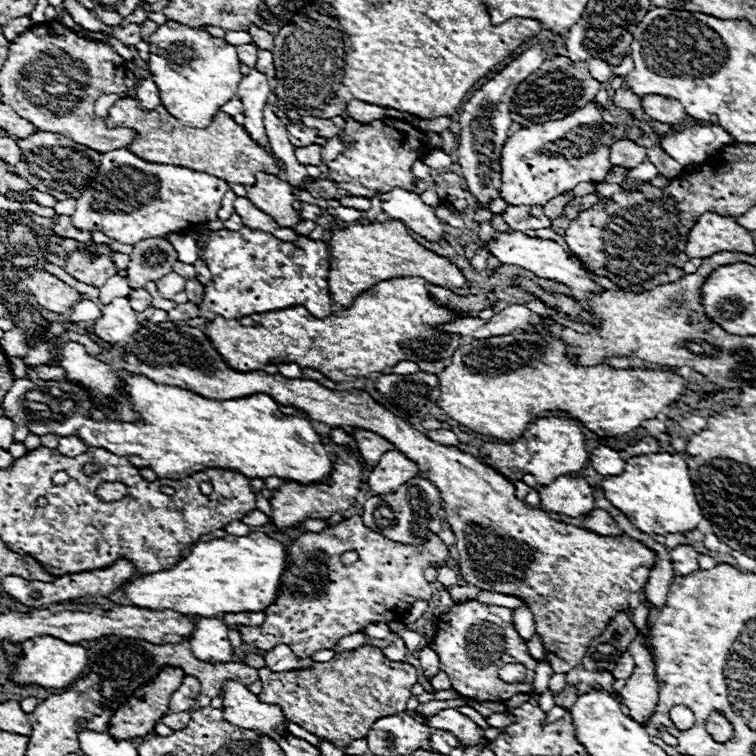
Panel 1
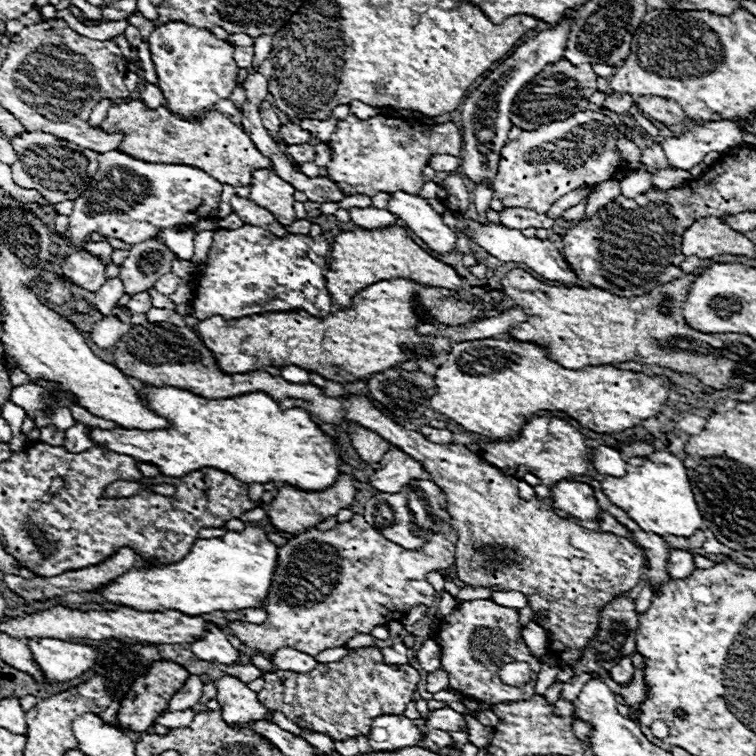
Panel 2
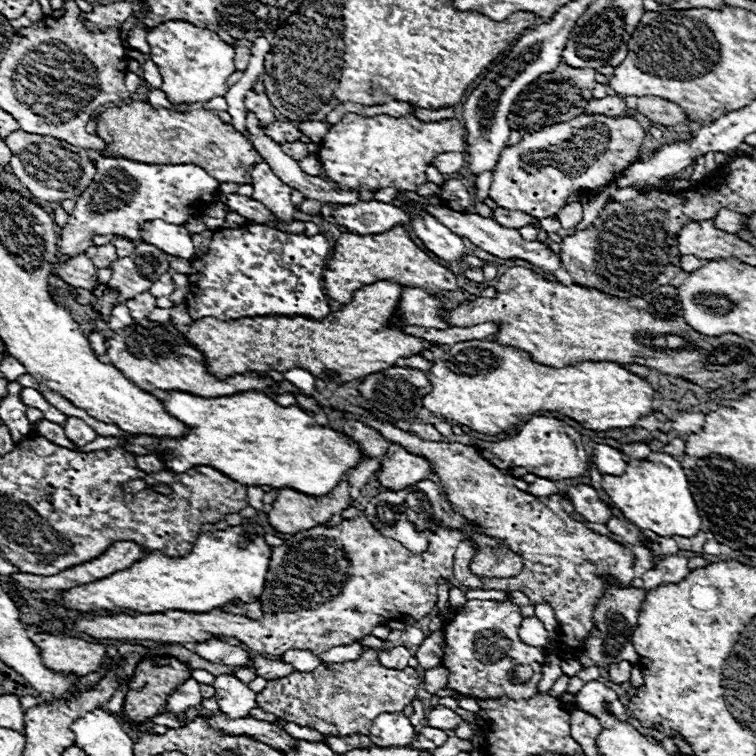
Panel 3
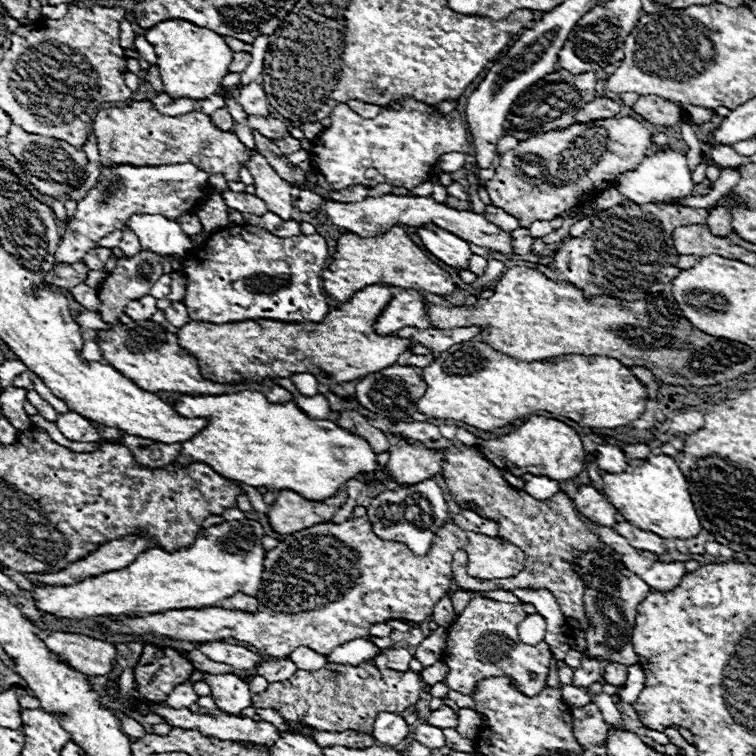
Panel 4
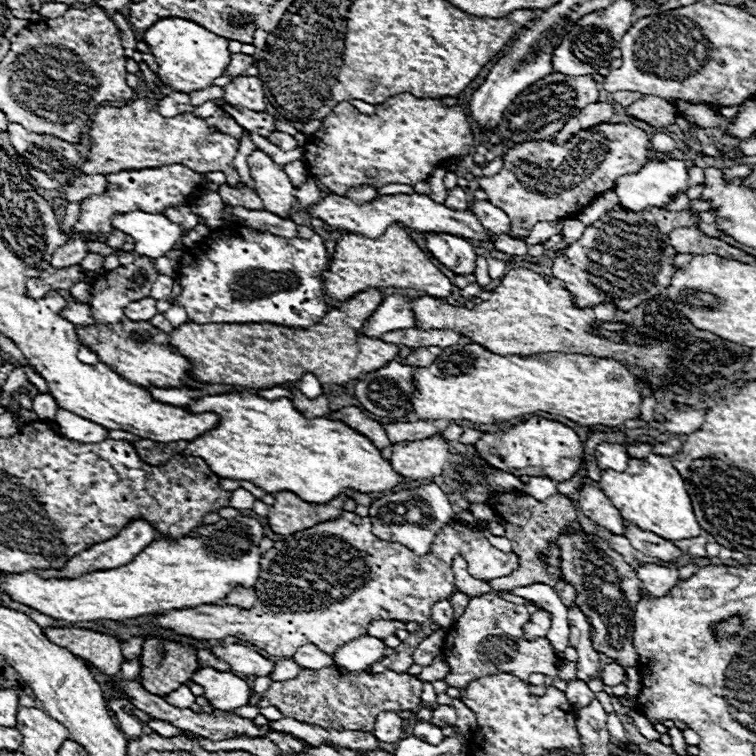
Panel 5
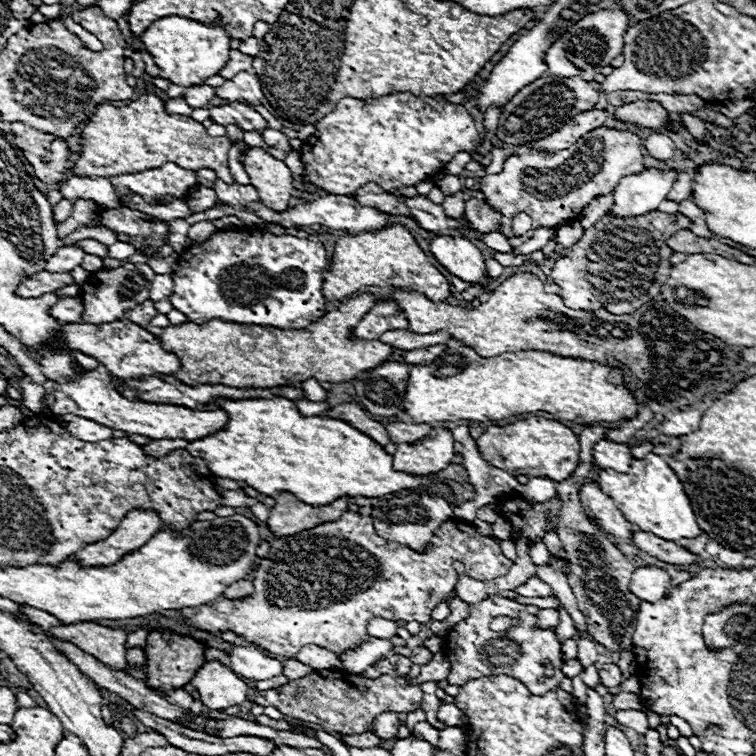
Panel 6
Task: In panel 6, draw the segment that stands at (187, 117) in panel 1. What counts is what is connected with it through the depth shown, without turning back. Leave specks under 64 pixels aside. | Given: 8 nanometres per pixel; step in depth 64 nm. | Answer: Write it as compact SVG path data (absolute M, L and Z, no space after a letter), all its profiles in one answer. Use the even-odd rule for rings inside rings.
M168 16L152 22L152 26L140 36L140 40L154 56L154 62L160 68L160 78L166 78L172 84L184 88L204 84L204 80L216 76L230 58L230 38L220 24L206 26L182 16Z

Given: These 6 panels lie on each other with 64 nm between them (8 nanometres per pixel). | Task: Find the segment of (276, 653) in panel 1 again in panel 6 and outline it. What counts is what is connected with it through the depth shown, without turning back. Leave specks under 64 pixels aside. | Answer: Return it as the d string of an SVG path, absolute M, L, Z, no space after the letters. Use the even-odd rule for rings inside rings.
M314 644L304 646L304 648L296 654L296 658L294 658L294 660L302 662L302 664L308 664L308 666L312 666L314 670L324 670L324 668L340 670L340 666L342 666L342 662L340 662L338 654L328 652L328 650L320 648L320 646L314 646Z

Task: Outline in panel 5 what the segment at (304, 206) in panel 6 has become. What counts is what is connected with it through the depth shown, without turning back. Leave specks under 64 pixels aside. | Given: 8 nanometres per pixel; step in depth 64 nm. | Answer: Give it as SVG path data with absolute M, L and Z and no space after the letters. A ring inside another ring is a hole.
M330 194L322 198L318 204L308 208L310 218L320 218L326 224L334 226L336 230L346 230L352 234L362 234L368 238L382 236L388 226L392 224L406 224L414 230L420 232L452 232L456 236L464 236L470 240L486 240L492 242L496 236L490 230L484 230L480 220L470 212L470 210L452 210L446 208L444 204L436 204L430 196L420 196L420 194L394 194L394 196L378 196L376 200L368 204L354 204L350 200L344 200L344 196Z

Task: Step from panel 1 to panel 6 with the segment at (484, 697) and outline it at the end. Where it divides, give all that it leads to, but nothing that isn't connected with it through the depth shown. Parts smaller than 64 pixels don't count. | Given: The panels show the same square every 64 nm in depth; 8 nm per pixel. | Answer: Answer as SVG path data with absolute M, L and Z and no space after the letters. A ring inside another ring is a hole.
M488 596L482 602L472 604L468 608L468 618L460 620L460 624L456 624L456 628L452 628L446 636L446 656L452 666L450 674L446 678L448 684L462 686L464 682L476 680L480 676L508 674L508 676L516 676L522 684L526 684L532 694L544 694L544 692L548 692L548 688L558 688L560 680L564 678L564 674L562 674L564 660L562 660L560 642L556 640L552 630L534 630L534 626L536 626L536 616L528 614L524 604L512 602L504 596ZM502 614L506 614L510 618L518 618L520 624L506 632L490 630L490 622ZM488 640L500 640L502 644L490 646ZM450 650L452 650L452 654L450 654ZM544 660L552 662L554 676L548 676L546 682L538 684L538 678L546 676Z

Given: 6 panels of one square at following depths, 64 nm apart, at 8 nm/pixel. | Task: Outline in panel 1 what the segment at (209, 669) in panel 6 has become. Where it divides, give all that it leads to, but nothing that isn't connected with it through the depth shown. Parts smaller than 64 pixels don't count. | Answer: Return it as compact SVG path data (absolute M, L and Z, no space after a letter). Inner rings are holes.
M234 680L228 682L224 686L222 698L224 698L224 718L230 724L246 730L260 730L274 738L282 738L284 734L288 734L282 708L278 704L260 702L258 696L252 694L242 684L236 684Z

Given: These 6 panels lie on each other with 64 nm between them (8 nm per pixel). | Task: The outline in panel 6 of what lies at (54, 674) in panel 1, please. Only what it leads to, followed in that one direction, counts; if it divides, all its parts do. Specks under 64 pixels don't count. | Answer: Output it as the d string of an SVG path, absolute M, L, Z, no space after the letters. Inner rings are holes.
M94 622L64 624L48 630L50 636L58 640L68 640L76 644L82 652L98 658L114 670L126 668L126 632L100 626Z

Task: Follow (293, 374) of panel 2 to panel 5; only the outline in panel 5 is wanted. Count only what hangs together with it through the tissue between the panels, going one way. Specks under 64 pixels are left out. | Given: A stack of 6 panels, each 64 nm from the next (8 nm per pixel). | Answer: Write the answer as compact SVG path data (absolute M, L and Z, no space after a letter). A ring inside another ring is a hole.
M304 374L304 376L296 382L296 386L298 386L298 390L300 390L306 398L318 398L318 396L322 396L322 384L320 384L318 378L312 376L312 374Z

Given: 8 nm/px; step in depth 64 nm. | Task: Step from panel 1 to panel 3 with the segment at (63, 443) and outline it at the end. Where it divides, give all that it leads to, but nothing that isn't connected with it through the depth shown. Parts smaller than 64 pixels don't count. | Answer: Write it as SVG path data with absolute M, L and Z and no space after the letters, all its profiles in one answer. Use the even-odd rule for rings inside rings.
M74 416L68 418L68 422L64 426L64 432L66 432L66 438L72 444L76 444L76 446L86 446L88 442L92 442L92 440L98 438L98 434L86 422L82 422L82 420L74 418Z

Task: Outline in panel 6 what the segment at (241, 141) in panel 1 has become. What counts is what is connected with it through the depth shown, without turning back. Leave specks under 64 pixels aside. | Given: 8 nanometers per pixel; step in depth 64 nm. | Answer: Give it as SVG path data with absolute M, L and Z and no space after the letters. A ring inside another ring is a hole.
M144 94L122 108L116 108L112 104L100 104L98 114L94 114L84 126L82 138L82 154L74 166L74 174L78 176L108 178L174 162L188 170L210 168L226 184L234 184L228 166L228 152L234 142L228 136L208 136L206 128L190 116L166 114L164 102L154 94Z

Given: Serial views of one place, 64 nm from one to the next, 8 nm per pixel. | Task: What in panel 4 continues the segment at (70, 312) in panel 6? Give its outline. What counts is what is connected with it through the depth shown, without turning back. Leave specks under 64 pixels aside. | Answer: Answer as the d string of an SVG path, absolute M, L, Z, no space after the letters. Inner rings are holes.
M84 310L76 318L76 322L82 326L82 330L108 330L110 328L110 324L106 324L98 314L94 314L90 310Z

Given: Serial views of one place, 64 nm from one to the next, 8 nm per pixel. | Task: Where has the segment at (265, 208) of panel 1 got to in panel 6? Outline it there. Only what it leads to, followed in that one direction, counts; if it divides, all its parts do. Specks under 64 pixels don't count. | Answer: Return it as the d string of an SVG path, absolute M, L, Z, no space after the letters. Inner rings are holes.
M248 148L244 156L244 168L252 180L252 186L260 194L260 202L276 212L284 212L292 198L292 176L284 162L274 160L262 148Z

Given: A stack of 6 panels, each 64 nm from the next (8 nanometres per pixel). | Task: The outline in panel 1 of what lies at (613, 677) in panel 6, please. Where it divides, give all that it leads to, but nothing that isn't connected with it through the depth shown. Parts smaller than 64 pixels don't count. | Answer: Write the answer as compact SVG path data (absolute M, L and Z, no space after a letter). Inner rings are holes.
M624 652L622 656L620 656L620 660L616 662L616 668L612 670L612 676L616 678L616 680L620 680L620 678L628 678L628 676L632 676L632 672L634 672L634 660L632 660L632 656L628 654L628 652Z

